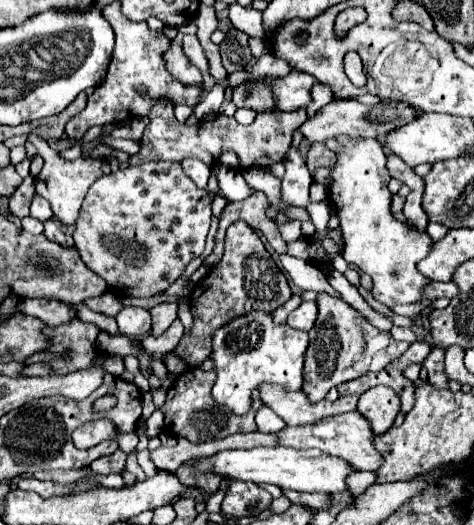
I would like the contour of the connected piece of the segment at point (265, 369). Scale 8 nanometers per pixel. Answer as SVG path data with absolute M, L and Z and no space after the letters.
M250 312L248 316L240 316L240 320L232 320L232 324L226 324L216 332L212 348L214 370L218 372L212 392L216 404L228 406L234 414L242 416L250 409L252 391L262 382L280 384L286 390L300 390L304 384L302 368L306 348L308 332L276 326L266 312Z

